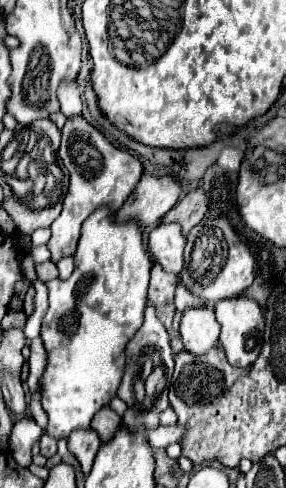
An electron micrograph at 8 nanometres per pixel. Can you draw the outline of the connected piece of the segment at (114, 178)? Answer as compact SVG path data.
M72 116L66 120L58 156L70 172L70 186L64 196L64 210L50 226L52 238L48 242L48 250L52 254L52 262L58 262L64 256L72 256L80 238L80 224L102 204L116 212L138 184L142 172L142 162L136 156L114 148L106 136L88 124L82 116Z

